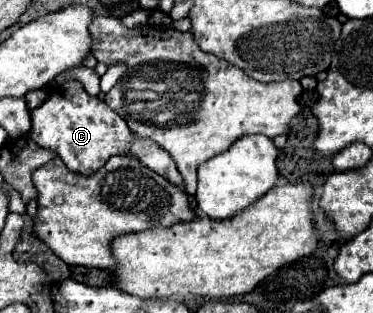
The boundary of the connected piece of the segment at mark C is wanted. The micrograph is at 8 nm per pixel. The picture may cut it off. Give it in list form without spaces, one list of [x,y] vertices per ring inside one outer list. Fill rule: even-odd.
[[[69,80],[63,86],[59,86],[39,108],[31,112],[31,120],[33,126],[29,138],[35,144],[55,152],[73,172],[93,174],[93,170],[99,170],[109,160],[109,156],[133,154],[147,168],[155,170],[175,186],[183,188],[183,178],[175,170],[175,162],[171,160],[171,156],[155,142],[143,142],[143,138],[135,138],[127,128],[125,120],[121,120],[119,114],[115,114],[103,100],[99,100],[97,96],[89,96],[83,84],[77,80]]]

